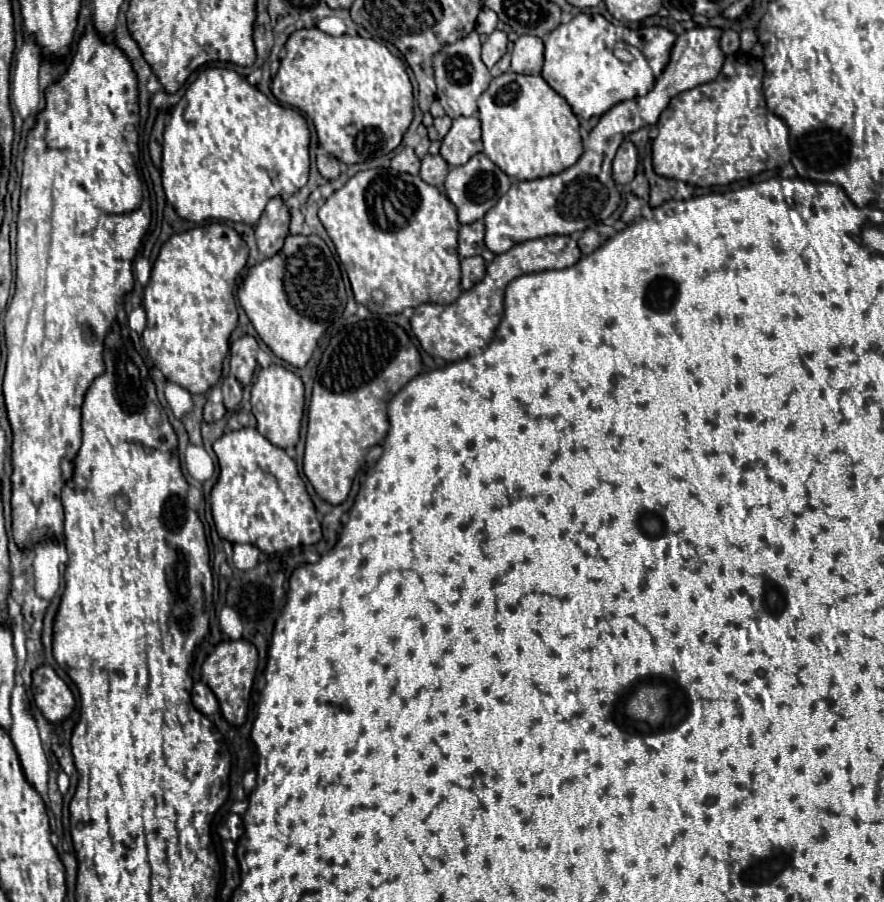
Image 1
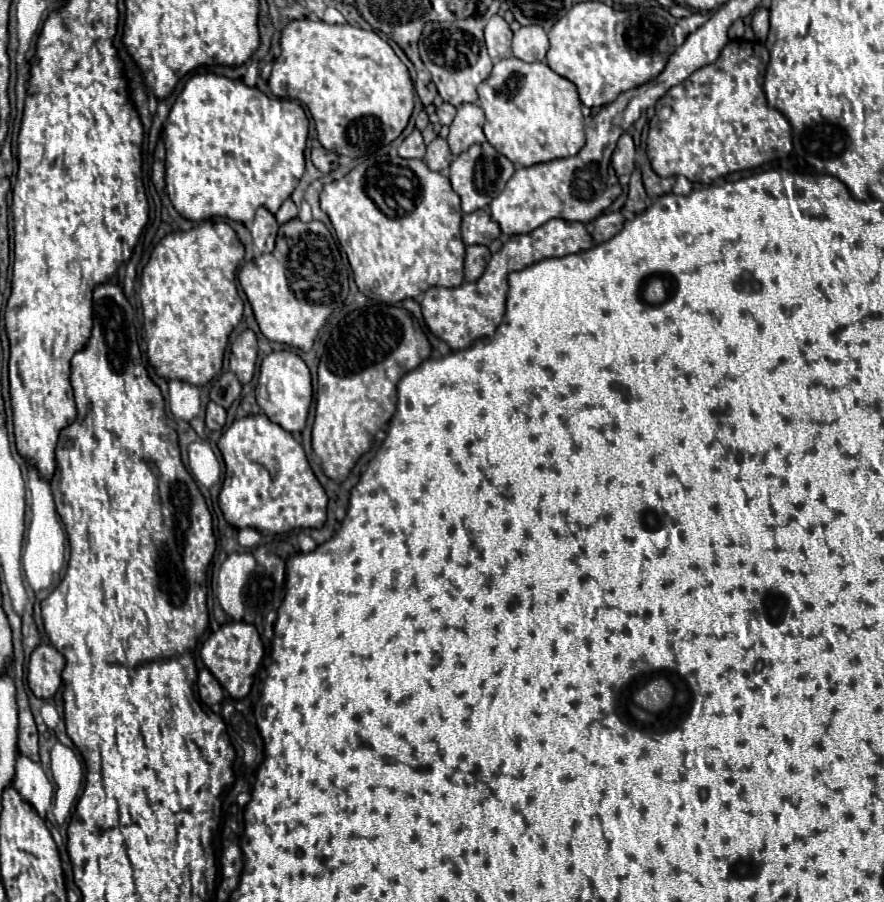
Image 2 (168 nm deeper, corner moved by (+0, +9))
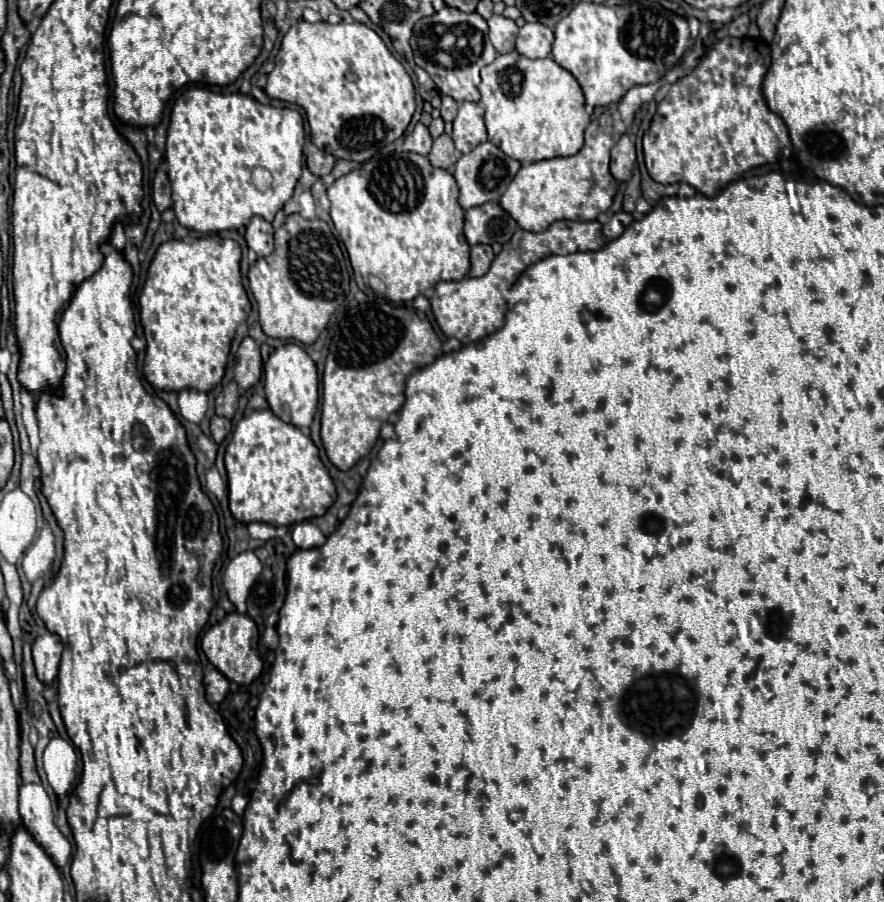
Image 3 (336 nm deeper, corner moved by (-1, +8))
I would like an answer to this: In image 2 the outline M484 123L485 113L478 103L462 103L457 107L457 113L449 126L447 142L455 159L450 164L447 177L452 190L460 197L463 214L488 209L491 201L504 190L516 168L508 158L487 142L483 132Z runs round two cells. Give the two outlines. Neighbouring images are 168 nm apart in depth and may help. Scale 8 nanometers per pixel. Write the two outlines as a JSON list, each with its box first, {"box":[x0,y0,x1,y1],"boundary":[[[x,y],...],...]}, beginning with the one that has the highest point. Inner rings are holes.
[{"box":[447,103,487,156],"boundary":[[[462,103],[449,126],[447,142],[454,156],[467,151],[471,145],[487,142],[483,125],[485,113],[479,104]]]},{"box":[447,142,516,214],"boundary":[[[488,142],[471,145],[467,151],[455,156],[450,164],[447,177],[452,190],[460,197],[463,214],[472,213],[478,209],[488,209],[491,201],[504,190],[515,168],[516,166],[508,158],[496,151]]]}]

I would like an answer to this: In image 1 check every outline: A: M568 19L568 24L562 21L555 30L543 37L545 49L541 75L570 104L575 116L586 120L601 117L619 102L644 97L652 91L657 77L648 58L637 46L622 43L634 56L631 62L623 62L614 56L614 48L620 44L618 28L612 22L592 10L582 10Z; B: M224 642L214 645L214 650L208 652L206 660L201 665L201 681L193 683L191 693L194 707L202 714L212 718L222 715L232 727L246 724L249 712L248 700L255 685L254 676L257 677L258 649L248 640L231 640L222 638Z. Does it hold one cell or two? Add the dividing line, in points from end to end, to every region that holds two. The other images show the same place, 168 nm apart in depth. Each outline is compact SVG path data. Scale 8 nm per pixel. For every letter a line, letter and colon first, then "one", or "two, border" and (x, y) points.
A: one
B: two, border (200, 681), (205, 683), (215, 696), (220, 713)

